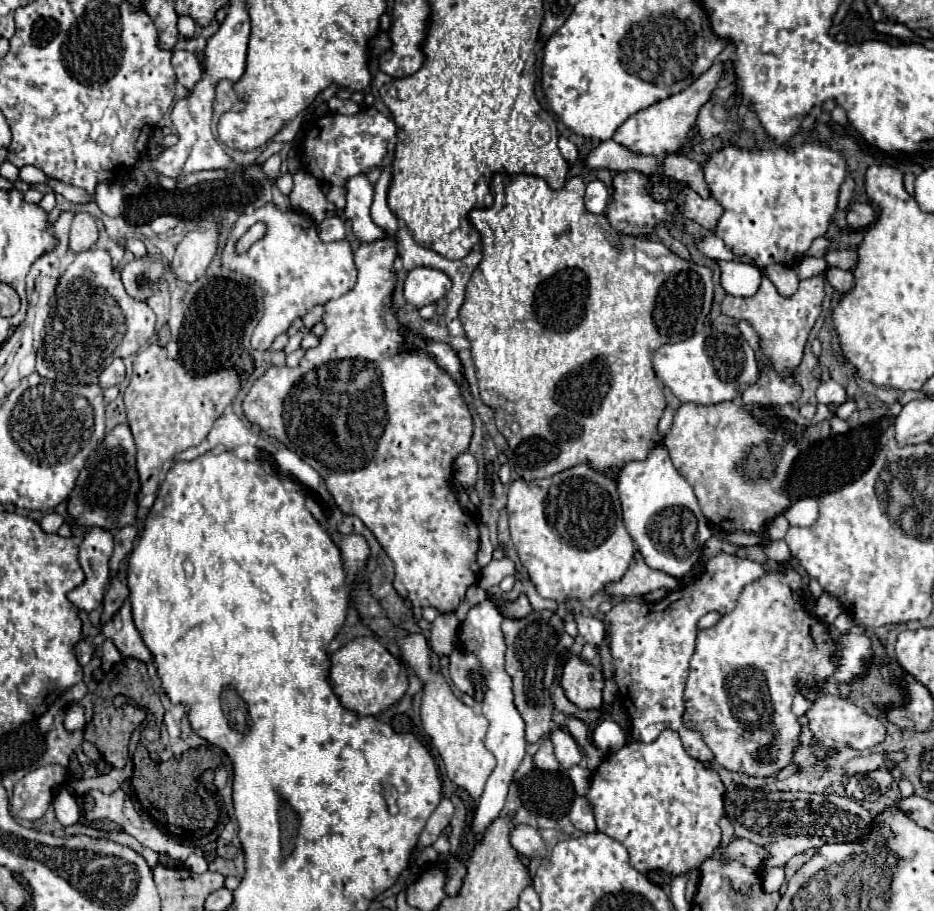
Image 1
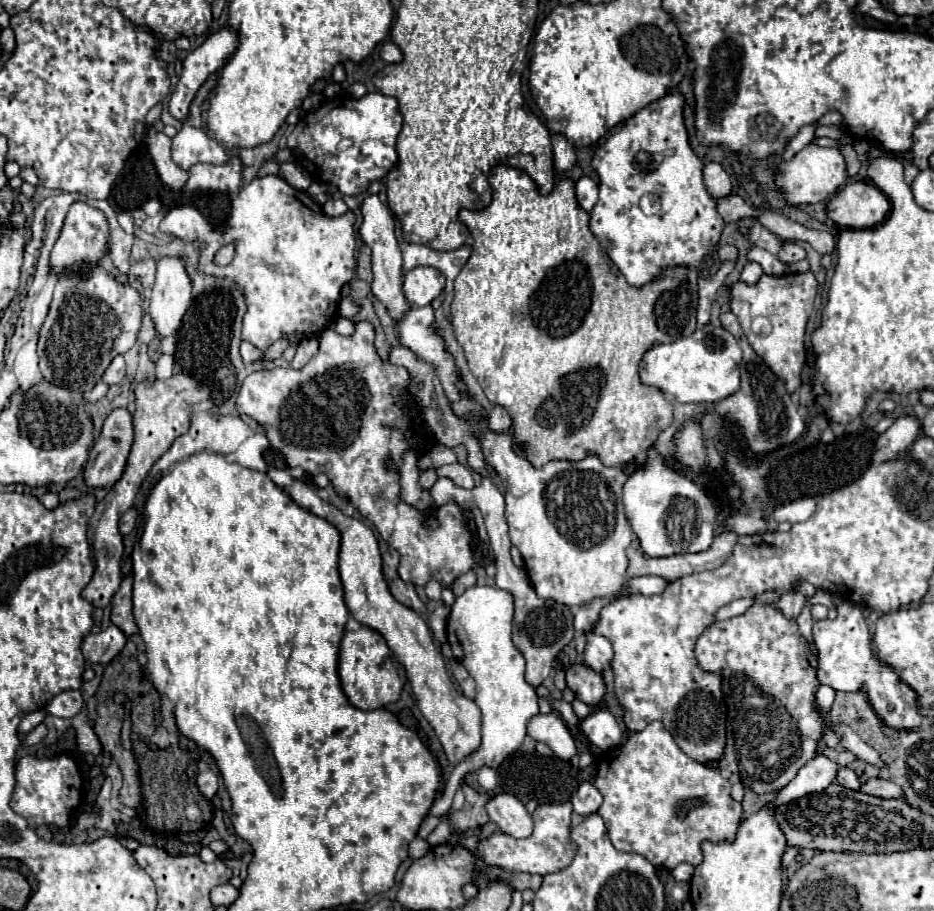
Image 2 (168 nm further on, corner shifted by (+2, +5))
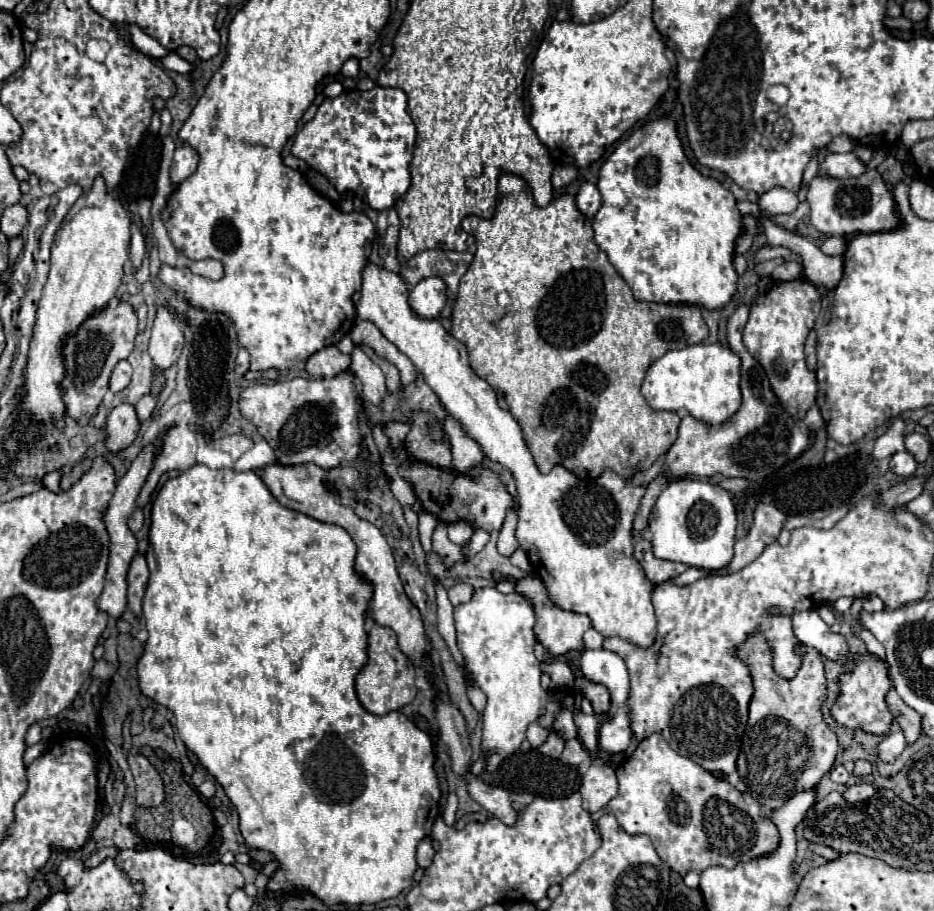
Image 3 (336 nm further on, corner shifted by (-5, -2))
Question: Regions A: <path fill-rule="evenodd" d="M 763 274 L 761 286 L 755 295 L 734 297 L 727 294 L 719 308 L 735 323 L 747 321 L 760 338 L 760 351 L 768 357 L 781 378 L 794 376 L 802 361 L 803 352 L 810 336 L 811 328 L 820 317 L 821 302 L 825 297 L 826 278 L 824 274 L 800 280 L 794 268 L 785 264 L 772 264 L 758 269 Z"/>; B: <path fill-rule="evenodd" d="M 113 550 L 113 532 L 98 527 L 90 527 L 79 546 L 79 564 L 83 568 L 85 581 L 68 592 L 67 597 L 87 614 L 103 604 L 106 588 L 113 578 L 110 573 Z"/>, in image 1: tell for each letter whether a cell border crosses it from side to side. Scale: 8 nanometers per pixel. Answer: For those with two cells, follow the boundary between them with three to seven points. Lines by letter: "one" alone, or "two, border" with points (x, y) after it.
A: two, border (764, 276), (783, 295), (791, 294), (796, 289), (800, 280)
B: one

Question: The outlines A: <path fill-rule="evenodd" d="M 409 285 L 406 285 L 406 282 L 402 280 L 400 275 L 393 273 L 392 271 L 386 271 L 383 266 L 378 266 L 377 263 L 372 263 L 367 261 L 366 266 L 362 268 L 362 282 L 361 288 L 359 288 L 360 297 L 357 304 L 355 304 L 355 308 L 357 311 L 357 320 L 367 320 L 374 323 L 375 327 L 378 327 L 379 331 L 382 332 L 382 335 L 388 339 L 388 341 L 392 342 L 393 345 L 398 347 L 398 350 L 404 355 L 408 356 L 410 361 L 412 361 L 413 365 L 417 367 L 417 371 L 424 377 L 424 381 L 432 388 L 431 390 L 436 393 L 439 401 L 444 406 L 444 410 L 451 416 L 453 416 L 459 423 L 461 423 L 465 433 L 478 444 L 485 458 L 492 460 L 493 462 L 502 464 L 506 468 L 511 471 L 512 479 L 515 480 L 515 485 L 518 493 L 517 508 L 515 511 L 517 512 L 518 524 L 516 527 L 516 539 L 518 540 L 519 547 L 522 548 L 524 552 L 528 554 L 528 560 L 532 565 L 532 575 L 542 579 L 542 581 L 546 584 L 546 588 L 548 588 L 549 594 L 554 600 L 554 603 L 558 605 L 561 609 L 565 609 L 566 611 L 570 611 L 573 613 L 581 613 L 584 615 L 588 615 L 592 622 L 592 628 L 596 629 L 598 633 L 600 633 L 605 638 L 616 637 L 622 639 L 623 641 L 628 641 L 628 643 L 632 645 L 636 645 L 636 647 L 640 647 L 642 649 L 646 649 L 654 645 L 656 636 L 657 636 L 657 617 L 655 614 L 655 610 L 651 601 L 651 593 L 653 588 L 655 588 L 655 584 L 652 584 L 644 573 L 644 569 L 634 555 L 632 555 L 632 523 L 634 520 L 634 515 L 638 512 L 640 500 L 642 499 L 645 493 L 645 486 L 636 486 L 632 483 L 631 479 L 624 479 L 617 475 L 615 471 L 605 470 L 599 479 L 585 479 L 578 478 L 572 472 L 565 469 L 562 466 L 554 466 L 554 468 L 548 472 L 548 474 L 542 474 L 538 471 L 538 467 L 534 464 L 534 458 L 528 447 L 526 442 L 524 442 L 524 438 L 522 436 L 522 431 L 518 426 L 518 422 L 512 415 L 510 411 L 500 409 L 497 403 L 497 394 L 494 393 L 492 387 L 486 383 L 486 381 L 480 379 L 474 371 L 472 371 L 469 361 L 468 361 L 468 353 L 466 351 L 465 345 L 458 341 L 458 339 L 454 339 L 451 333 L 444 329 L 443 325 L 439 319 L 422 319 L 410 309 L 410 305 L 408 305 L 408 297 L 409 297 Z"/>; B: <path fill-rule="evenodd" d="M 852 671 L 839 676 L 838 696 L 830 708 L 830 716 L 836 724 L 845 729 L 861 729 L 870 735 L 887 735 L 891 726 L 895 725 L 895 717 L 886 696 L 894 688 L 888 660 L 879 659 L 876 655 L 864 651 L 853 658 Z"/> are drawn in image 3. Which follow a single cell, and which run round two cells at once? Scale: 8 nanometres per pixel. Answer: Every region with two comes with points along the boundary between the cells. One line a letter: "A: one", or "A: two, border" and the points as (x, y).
A: one
B: one

